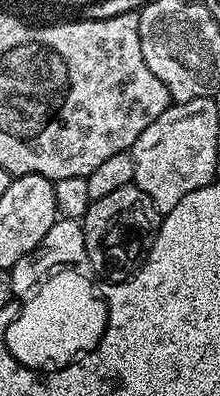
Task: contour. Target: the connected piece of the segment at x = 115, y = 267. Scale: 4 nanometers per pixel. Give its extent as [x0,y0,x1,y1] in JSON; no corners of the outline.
[83,185,159,281]

